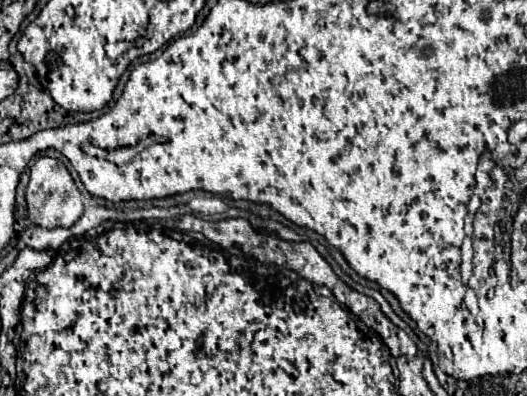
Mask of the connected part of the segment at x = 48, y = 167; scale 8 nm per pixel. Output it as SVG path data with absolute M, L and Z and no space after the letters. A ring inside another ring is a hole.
M41 156L33 166L31 166L31 180L27 186L27 212L29 220L37 226L45 228L57 228L57 226L73 226L81 214L83 214L83 198L81 192L77 190L69 170L65 164L57 158Z

